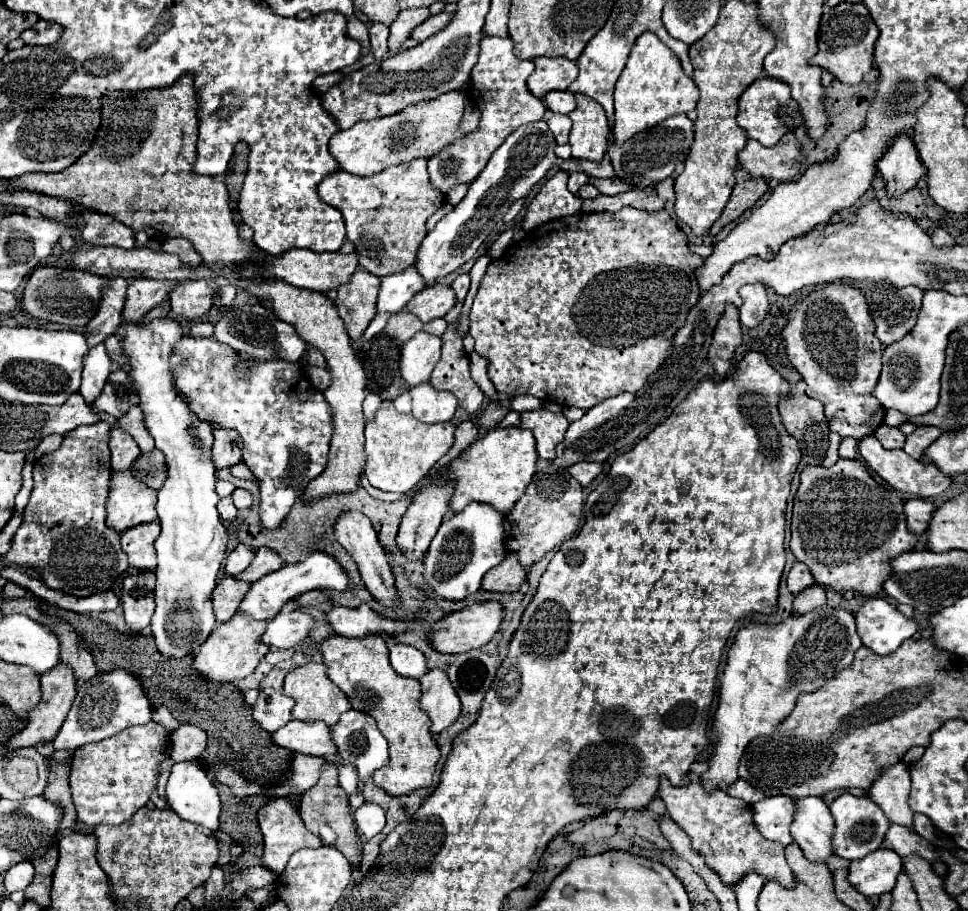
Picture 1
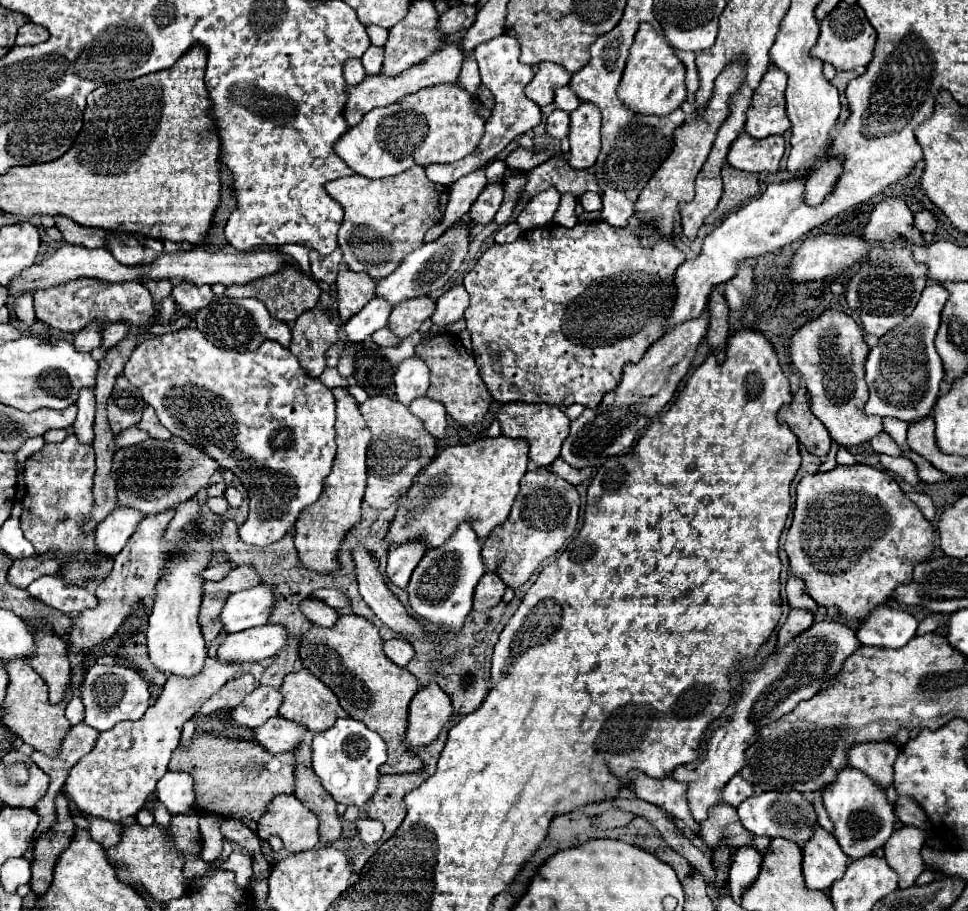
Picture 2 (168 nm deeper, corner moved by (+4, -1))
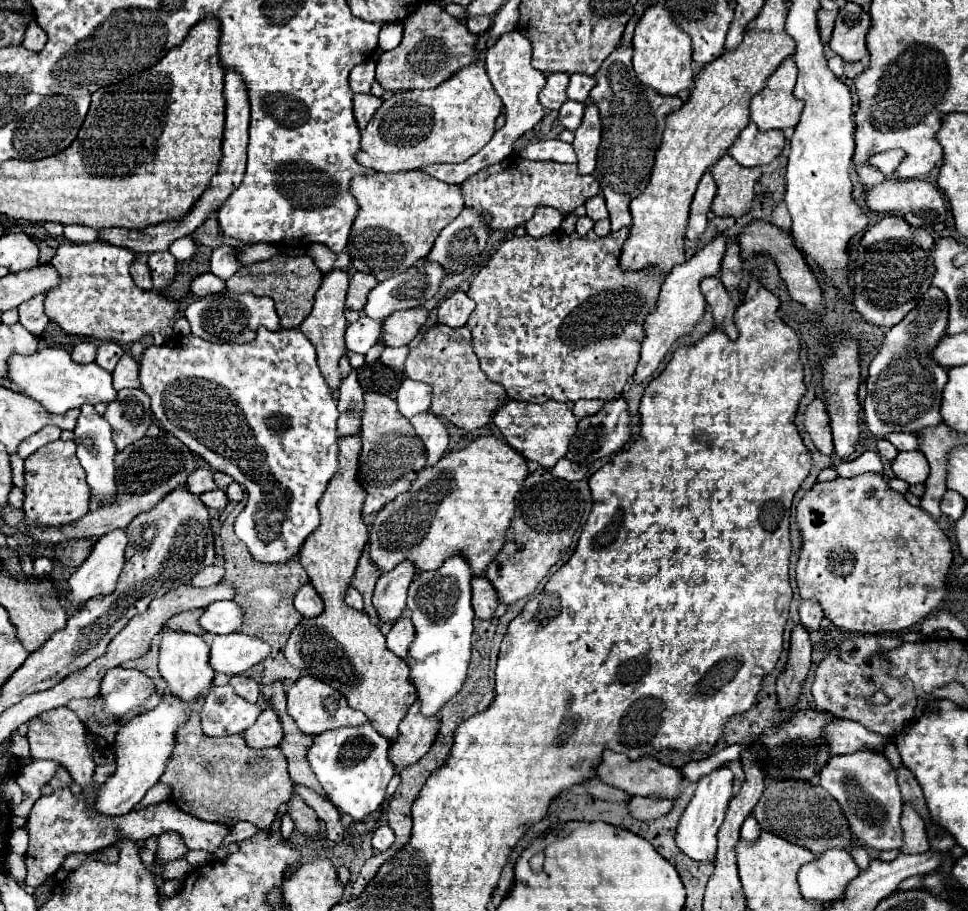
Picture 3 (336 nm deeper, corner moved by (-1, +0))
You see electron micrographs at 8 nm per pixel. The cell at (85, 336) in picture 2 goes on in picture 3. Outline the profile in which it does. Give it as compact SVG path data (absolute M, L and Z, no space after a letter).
M79 342L79 344L73 348L73 352L71 352L73 360L79 362L79 364L89 364L89 362L93 362L93 360L95 360L95 354L97 354L97 346L95 346L93 342Z

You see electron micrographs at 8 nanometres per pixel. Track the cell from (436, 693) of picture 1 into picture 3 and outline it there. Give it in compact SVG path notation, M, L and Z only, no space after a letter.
M415 704L409 708L407 716L399 724L399 736L395 742L391 742L389 760L395 764L397 770L403 766L415 764L419 758L423 758L431 744L435 742L439 734L439 716L437 720L429 720L429 716L421 716L421 704Z

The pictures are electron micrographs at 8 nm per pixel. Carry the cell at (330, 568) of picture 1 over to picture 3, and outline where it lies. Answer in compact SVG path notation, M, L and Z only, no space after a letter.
M235 600L215 602L205 608L205 614L199 618L203 630L211 634L231 634L239 630L245 620L245 610Z

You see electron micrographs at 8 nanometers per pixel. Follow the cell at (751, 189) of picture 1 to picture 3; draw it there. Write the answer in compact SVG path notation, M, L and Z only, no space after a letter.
M725 154L713 166L713 176L719 186L711 204L711 212L715 216L743 216L751 210L761 168L745 168Z

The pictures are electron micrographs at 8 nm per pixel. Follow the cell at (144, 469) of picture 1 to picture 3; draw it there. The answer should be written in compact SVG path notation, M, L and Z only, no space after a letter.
M161 434L157 438L141 438L137 444L131 444L129 448L117 452L115 456L115 468L117 468L117 504L105 506L105 508L91 508L85 518L81 518L75 524L61 526L61 528L51 528L51 530L39 530L39 528L29 528L23 516L23 510L17 510L13 506L5 506L1 510L1 518L19 530L25 530L29 536L41 542L51 542L59 544L63 540L71 538L83 538L83 536L103 536L109 530L115 528L127 528L135 516L141 512L149 512L159 504L169 492L173 492L177 486L187 488L187 478L193 470L197 470L199 460L193 452L185 448L173 434Z

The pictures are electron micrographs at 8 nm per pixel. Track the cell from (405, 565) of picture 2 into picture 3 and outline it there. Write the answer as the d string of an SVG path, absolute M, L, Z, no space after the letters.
M397 564L393 572L383 572L377 580L373 604L383 620L397 620L405 610L407 588L415 576L411 564Z

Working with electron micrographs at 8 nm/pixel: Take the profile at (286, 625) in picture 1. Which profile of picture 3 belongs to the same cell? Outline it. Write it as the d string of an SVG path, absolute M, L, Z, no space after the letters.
M233 632L233 634L217 634L211 644L209 664L215 672L223 674L241 674L247 668L259 664L269 656L269 644L265 640Z

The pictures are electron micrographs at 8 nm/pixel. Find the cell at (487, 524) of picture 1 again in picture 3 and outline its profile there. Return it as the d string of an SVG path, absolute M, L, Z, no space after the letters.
M453 554L443 562L441 568L417 574L409 586L407 608L411 612L411 622L415 626L415 640L409 650L409 658L413 660L409 676L417 688L417 696L421 700L421 712L425 716L435 716L441 710L441 706L461 690L465 682L467 666L471 660L471 634L473 634L473 620L475 620L471 608L471 580L473 574L469 562L461 554Z

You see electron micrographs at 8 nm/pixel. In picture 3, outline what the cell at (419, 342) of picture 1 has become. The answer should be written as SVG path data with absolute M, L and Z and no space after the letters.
M405 378L399 392L397 392L397 404L399 404L399 412L405 418L411 418L419 412L429 410L429 406L431 406L431 388L429 388L429 384Z

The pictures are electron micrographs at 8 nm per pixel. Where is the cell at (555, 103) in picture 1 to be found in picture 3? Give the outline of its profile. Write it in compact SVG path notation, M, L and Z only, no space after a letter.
M573 74L571 80L569 80L569 86L567 86L567 96L571 100L577 100L577 102L583 102L585 104L593 86L595 86L595 78L593 76Z

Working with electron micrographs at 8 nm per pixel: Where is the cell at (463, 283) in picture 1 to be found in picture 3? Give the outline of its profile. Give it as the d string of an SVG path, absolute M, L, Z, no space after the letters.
M453 292L437 312L437 322L451 328L461 328L467 324L467 318L475 310L475 302L465 292Z

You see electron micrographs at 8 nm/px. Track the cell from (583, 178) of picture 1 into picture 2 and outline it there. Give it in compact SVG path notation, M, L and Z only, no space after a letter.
M564 195L562 201L560 201L560 207L554 215L554 221L562 227L574 227L578 223L578 219L574 215L574 209L576 209L576 199L572 195Z

